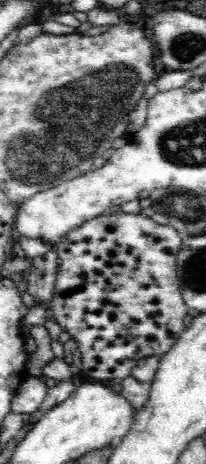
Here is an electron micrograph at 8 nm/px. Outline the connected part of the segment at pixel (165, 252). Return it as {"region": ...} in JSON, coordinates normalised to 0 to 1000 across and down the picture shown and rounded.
{"region":[[[568,448],[393,483],[383,491],[350,498],[316,515],[257,526],[257,539],[267,539],[277,558],[286,558],[277,591],[267,591],[267,638],[257,638],[257,647],[238,655],[146,653],[146,666],[107,690],[107,703],[126,722],[136,722],[136,709],[150,703],[209,703],[228,688],[267,688],[286,696],[296,711],[320,711],[379,739],[374,756],[393,761],[398,776],[388,797],[413,802],[422,810],[442,810],[461,819],[490,819],[505,825],[524,819],[549,819],[549,815],[602,817],[621,813],[641,806],[641,793],[675,776],[694,776],[718,767],[786,769],[903,709],[898,700],[888,700],[888,685],[922,672],[893,653],[864,595],[854,593],[859,550],[874,541],[883,515],[888,509],[816,483],[777,485],[743,472],[675,459],[612,461]]]}

